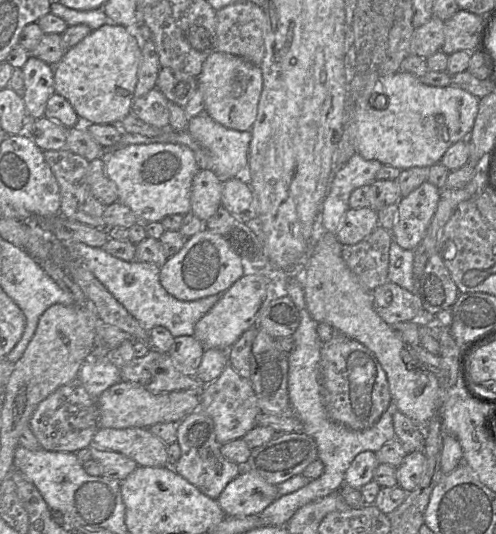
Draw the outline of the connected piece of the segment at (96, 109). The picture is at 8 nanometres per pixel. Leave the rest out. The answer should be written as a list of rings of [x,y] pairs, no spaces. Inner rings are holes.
[[[107,23],[67,49],[54,68],[55,93],[66,98],[83,124],[118,125],[132,111],[141,61],[141,41],[133,30]]]

